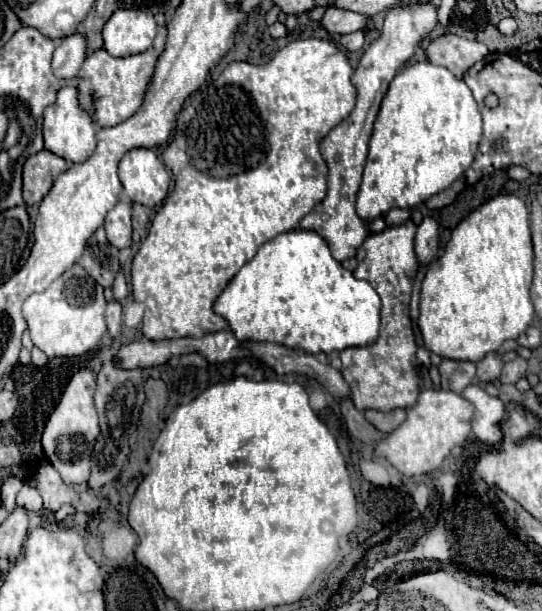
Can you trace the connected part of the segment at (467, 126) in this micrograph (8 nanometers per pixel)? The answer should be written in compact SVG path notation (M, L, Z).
M413 62L397 72L383 96L369 142L369 156L357 194L357 214L373 220L391 208L415 208L433 194L449 188L473 162L481 138L481 114L469 86L451 70L431 62Z

